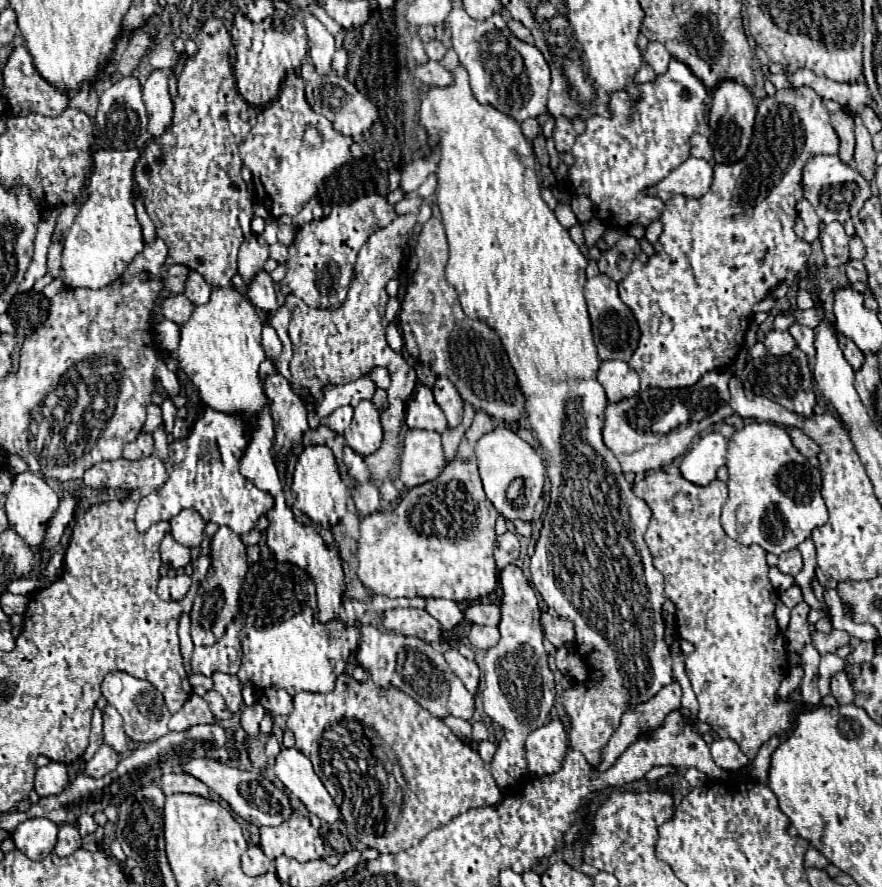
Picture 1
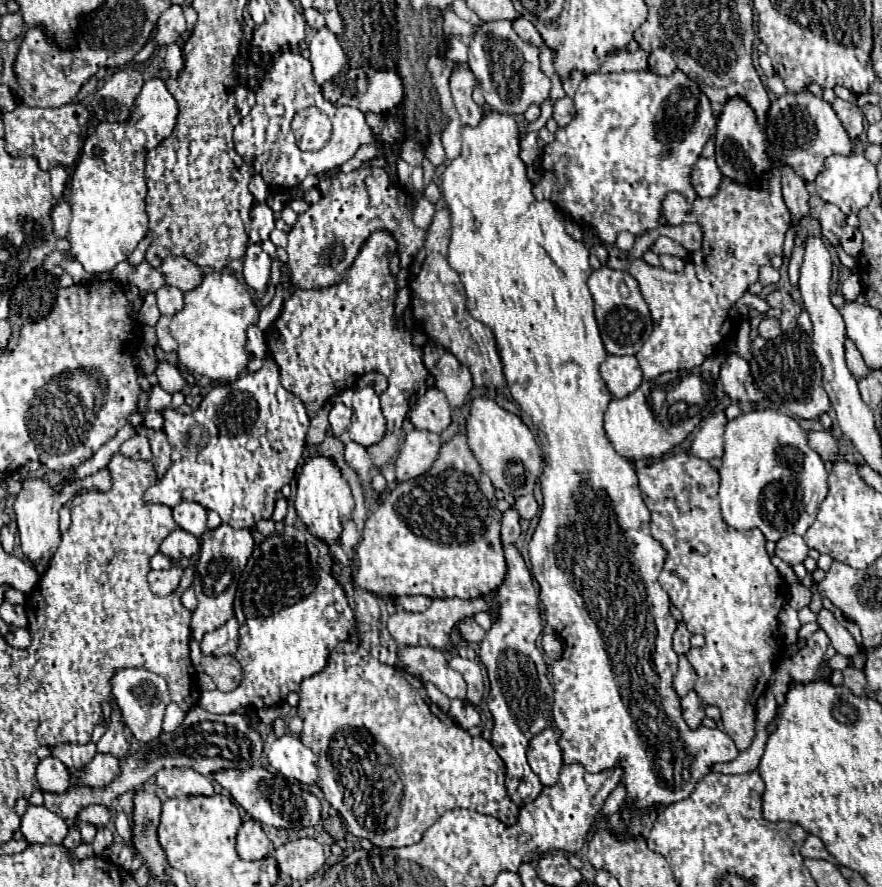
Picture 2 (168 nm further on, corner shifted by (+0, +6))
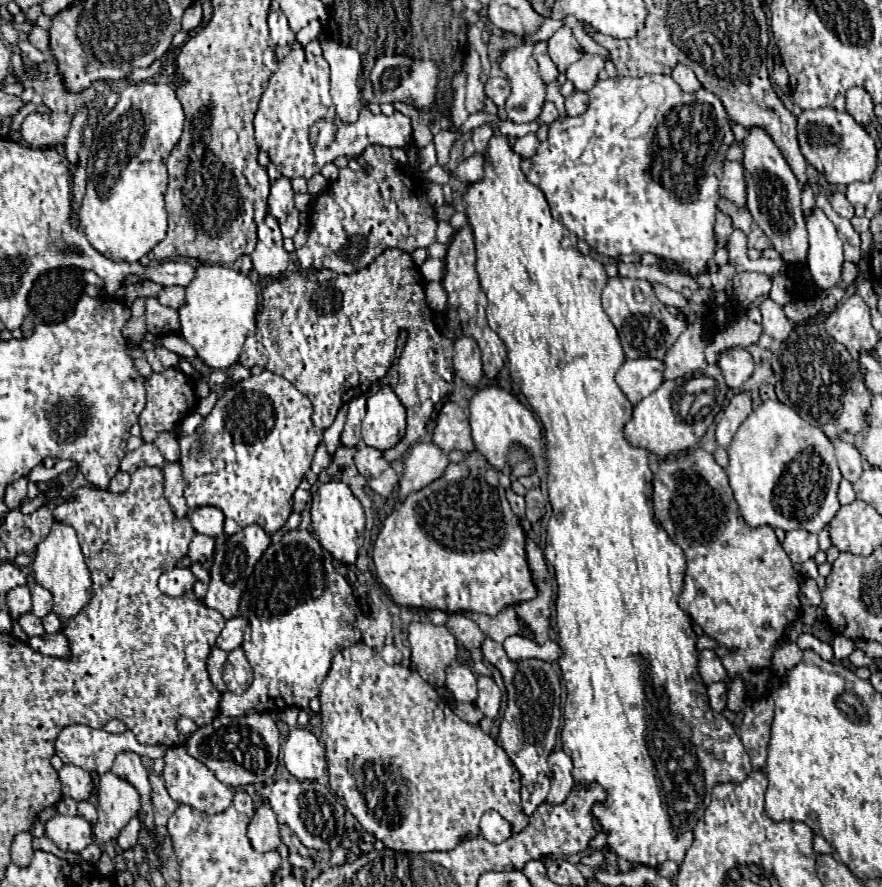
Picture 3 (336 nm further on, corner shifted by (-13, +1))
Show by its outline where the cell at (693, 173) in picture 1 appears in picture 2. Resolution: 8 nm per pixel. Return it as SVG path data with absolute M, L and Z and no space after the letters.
M699 158L693 164L689 178L691 178L691 186L695 188L695 194L699 198L705 198L705 196L715 196L723 174L719 172L713 158Z

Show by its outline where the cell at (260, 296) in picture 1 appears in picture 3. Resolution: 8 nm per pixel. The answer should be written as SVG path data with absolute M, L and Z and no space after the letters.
M268 213L264 221L258 225L258 243L250 253L254 269L262 277L278 277L288 267L288 251L282 245L282 233L278 221Z

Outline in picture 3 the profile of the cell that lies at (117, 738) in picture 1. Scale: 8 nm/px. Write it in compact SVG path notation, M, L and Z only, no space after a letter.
M122 753L116 757L112 765L112 773L124 781L128 781L140 795L142 811L144 811L144 825L150 829L154 825L154 809L152 809L152 787L148 781L148 771L142 765L136 753Z

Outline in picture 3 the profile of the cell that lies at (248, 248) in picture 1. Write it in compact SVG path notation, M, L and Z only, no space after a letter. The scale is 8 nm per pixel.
M282 175L280 179L272 181L270 197L268 197L268 207L270 207L270 213L278 221L284 221L286 219L288 207L292 207L292 201L294 201L294 191L292 191L290 179Z

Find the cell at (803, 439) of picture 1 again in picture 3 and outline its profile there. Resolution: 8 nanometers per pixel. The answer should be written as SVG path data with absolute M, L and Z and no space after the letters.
M836 441L836 457L838 457L838 465L842 471L842 477L848 479L850 483L856 483L858 477L862 475L864 467L862 467L862 455L858 453L858 449L850 443L844 441Z

